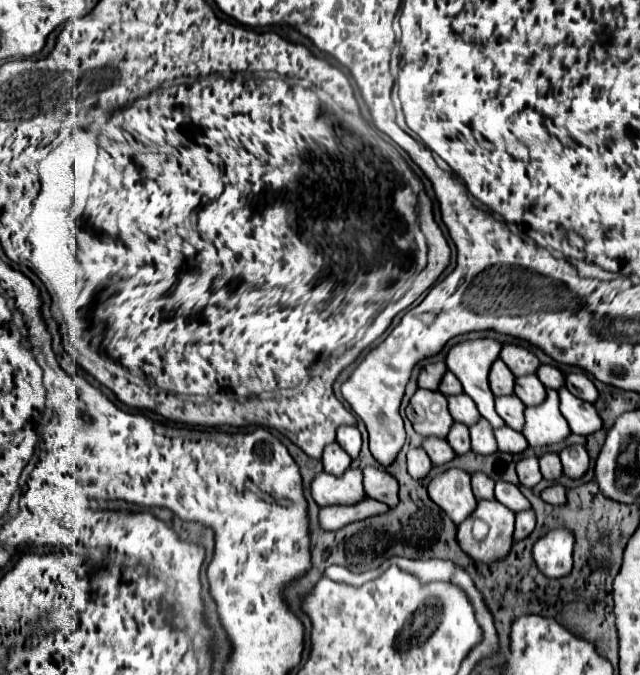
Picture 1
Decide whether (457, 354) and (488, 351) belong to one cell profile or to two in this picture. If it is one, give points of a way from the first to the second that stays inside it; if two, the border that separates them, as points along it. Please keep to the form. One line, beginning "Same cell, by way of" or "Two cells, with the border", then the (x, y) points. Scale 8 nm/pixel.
Same cell, by way of (473, 359)

